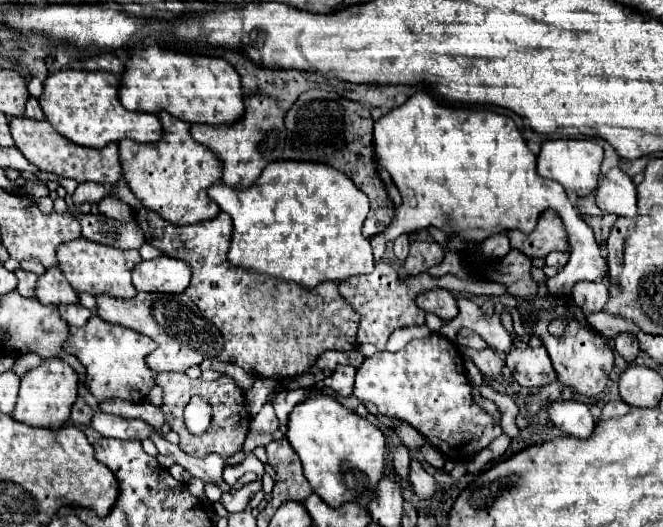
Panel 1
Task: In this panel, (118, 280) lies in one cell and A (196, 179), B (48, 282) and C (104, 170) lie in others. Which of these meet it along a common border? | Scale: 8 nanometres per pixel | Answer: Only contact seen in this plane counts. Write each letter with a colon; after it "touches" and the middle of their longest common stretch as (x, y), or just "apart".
A: apart
B: touches (67, 280)
C: apart

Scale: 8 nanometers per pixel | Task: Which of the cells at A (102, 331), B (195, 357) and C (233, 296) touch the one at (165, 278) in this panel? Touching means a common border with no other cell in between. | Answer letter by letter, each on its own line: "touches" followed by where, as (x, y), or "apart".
A: apart
B: touches (161, 292)
C: touches (186, 264)

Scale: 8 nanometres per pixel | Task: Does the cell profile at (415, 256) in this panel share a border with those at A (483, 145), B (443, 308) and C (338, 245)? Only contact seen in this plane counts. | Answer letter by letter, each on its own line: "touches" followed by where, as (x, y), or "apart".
A: touches (420, 229)
B: apart
C: apart

